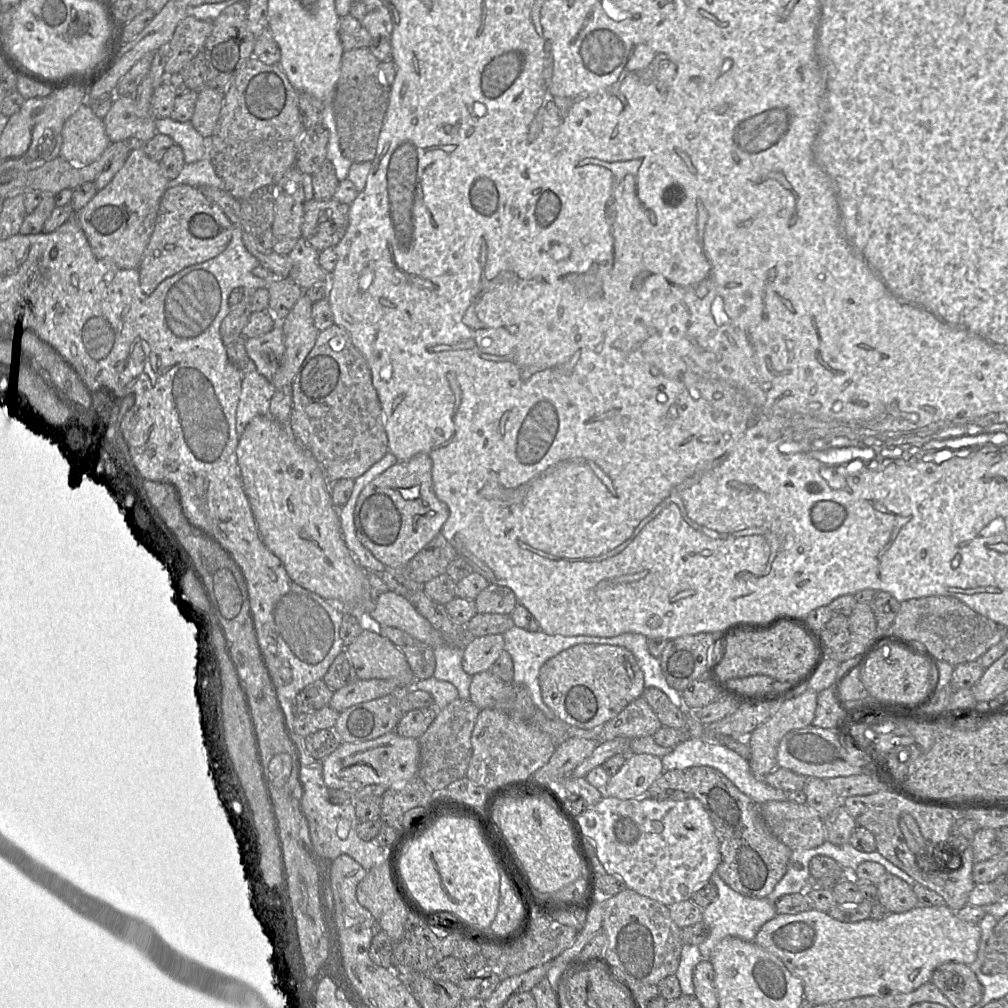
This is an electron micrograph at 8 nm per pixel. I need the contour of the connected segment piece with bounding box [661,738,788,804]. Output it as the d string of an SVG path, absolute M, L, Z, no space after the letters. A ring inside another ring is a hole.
M686 738L676 745L672 752L661 758L663 772L674 769L708 766L724 774L742 793L758 804L768 801L786 801L787 792L774 789L763 780L758 780L751 772L749 762L737 752L718 744L705 742L701 739Z

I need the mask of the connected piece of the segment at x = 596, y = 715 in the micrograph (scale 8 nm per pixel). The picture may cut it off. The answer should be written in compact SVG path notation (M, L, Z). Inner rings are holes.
M577 644L548 659L540 668L539 685L547 707L563 722L592 730L618 715L630 702L642 696L644 675L631 651L609 644Z

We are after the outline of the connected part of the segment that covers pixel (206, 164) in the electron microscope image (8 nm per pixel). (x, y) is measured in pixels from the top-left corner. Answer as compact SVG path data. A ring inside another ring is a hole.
M207 156L194 163L185 163L177 178L169 181L169 186L188 184L194 187L223 188L223 181Z

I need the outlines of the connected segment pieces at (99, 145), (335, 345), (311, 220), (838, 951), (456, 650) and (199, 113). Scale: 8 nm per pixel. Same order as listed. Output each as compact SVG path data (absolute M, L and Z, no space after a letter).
M82 104L63 125L60 156L76 165L88 165L101 157L110 144L103 119L94 114L89 104Z
M333 324L319 332L315 345L300 367L292 387L290 433L315 457L330 484L340 479L357 479L388 452L383 410L372 383L370 368L343 327Z
M336 199L305 201L302 237L318 252L335 247L349 224L350 205Z
M917 905L913 909L906 912L890 913L889 916L883 920L868 918L859 922L850 923L838 921L832 918L827 912L822 912L815 909L800 912L794 915L777 914L773 919L769 920L761 927L754 939L754 942L777 956L792 974L802 980L804 986L804 997L806 1001L812 1005L826 1004L863 996L887 996L910 993L919 988L921 985L931 981L934 970L941 964L947 962L957 962L970 965L976 960L981 937L980 926L977 923L970 923L961 920L956 915L956 912L957 911L953 911L947 905L932 907Z
M447 643L433 648L435 670L433 677L450 682L455 686L461 699L470 699L471 678L462 668L463 648Z
M208 87L198 91L191 123L204 138L210 138L224 103L224 95Z

